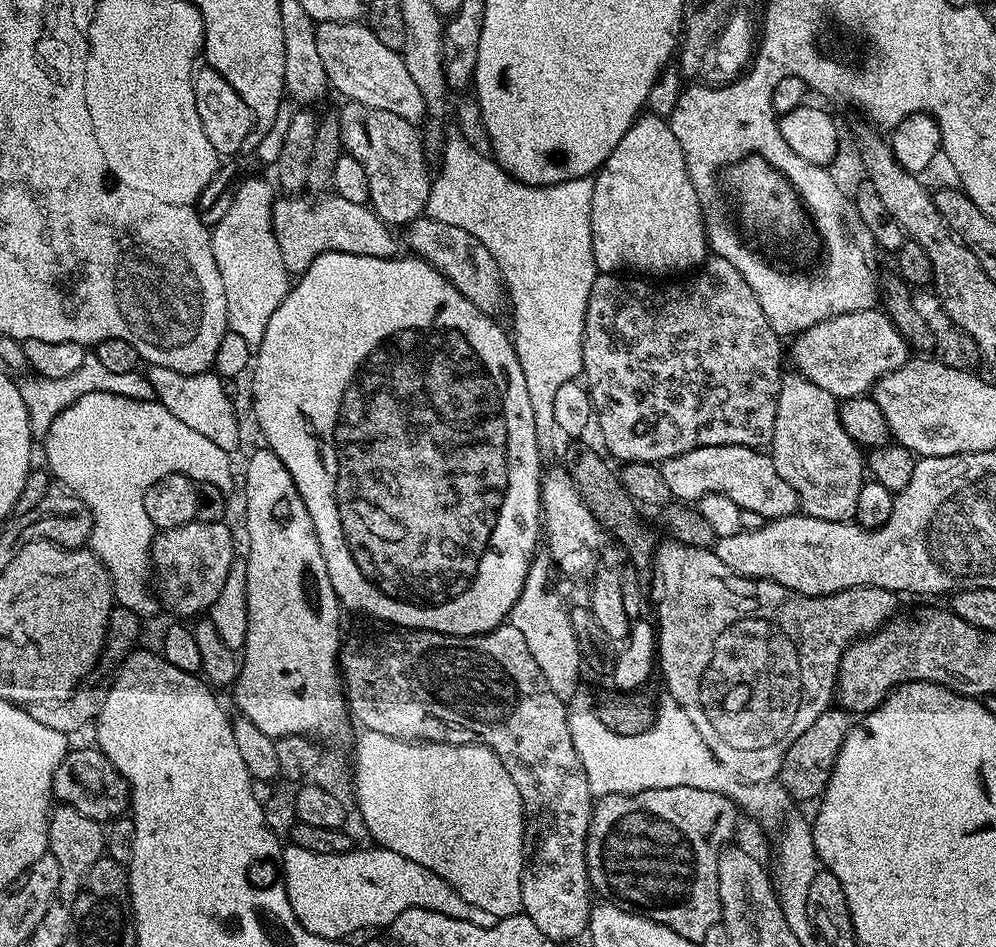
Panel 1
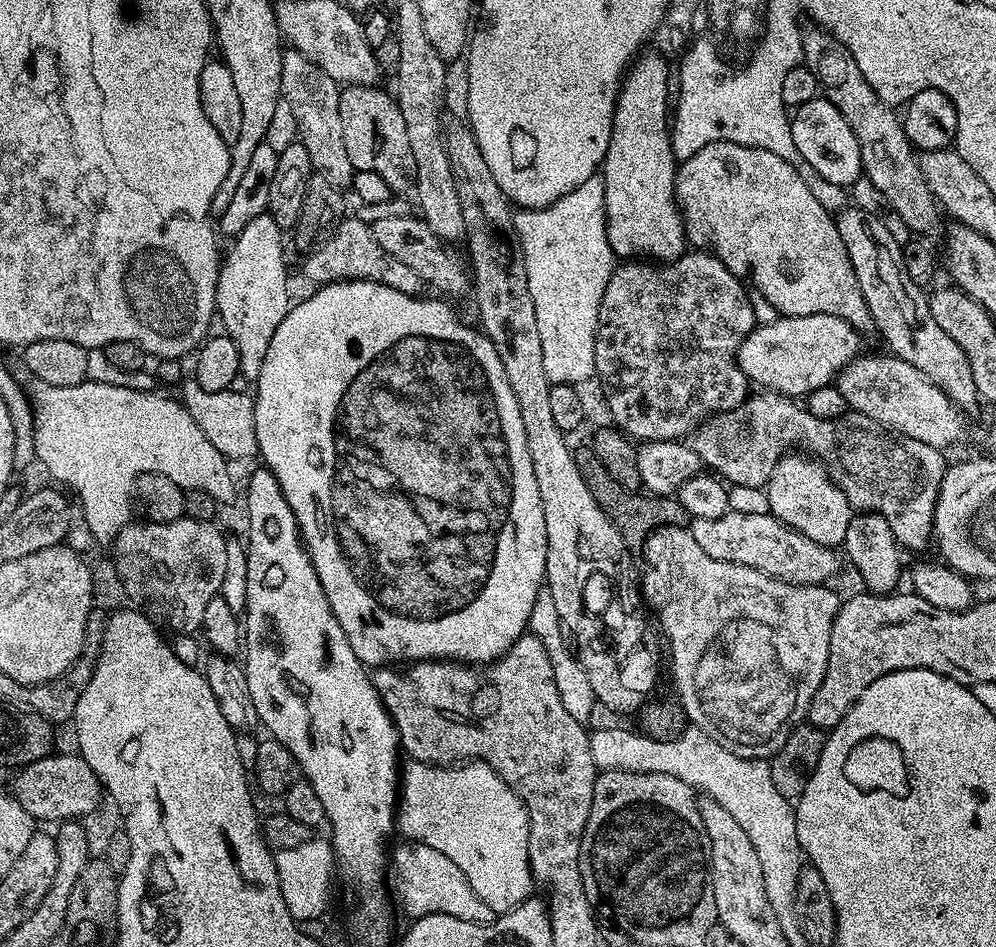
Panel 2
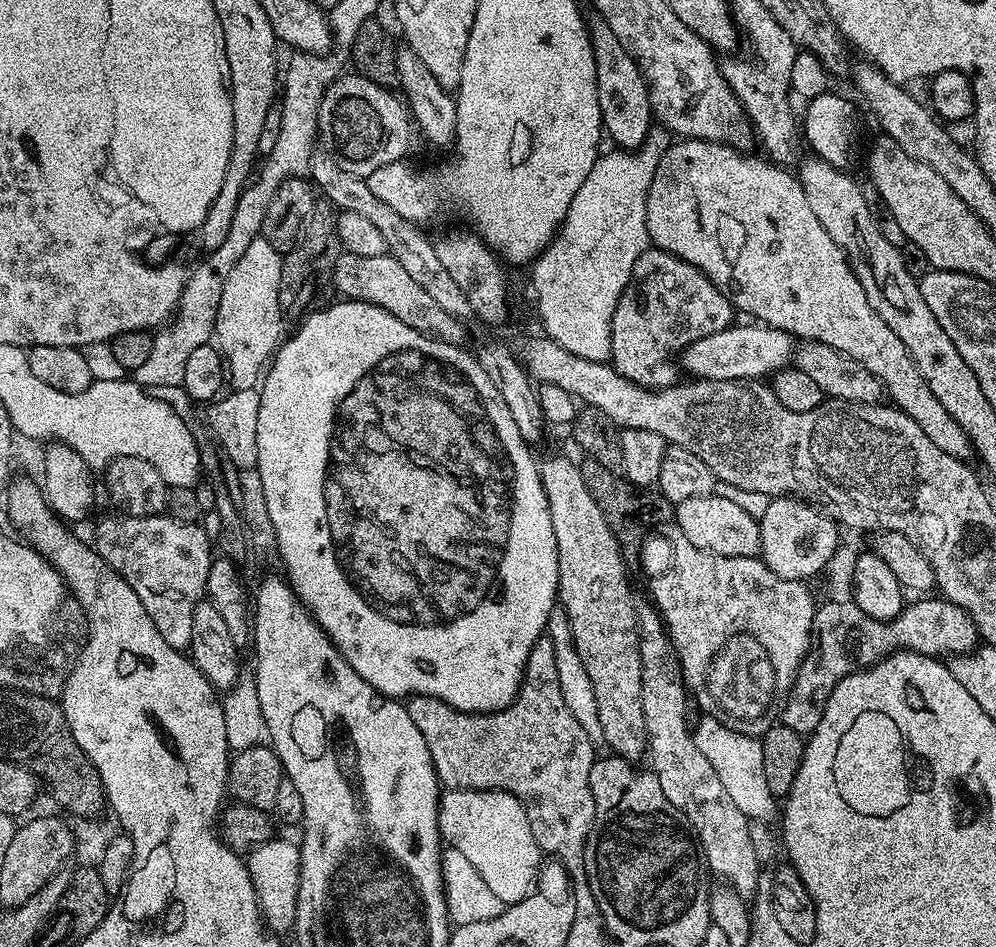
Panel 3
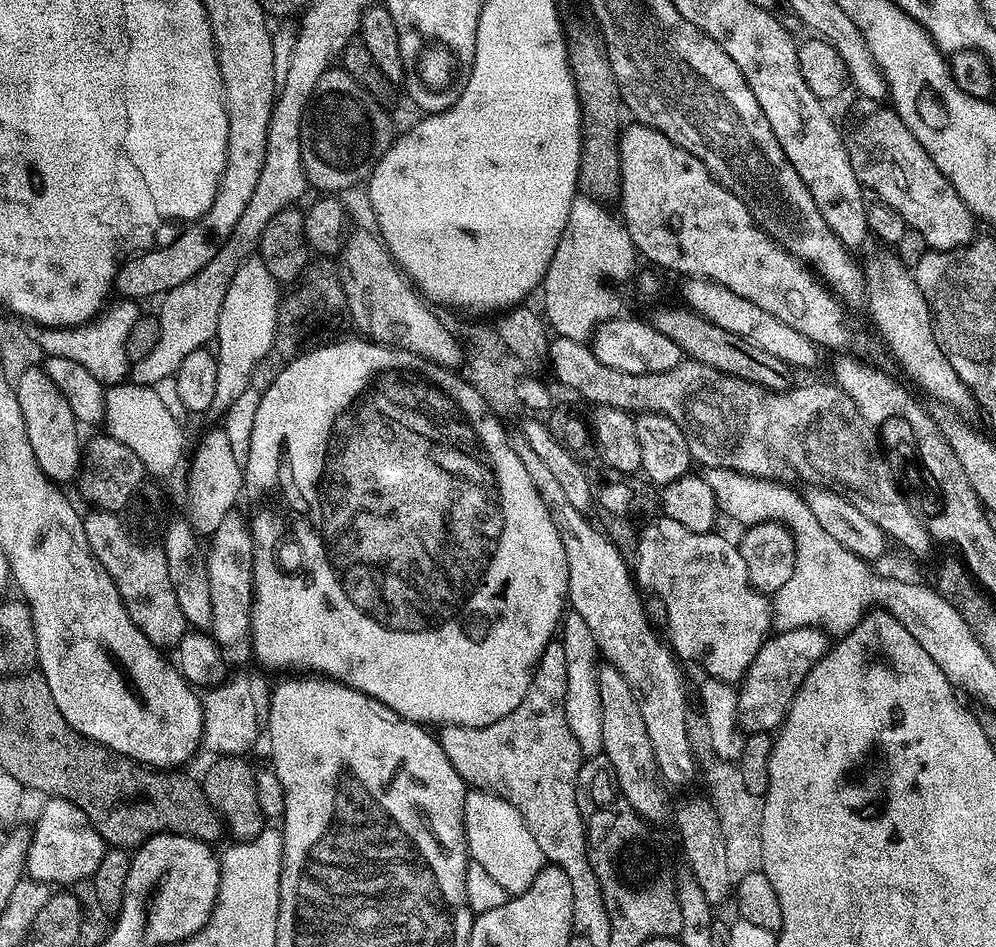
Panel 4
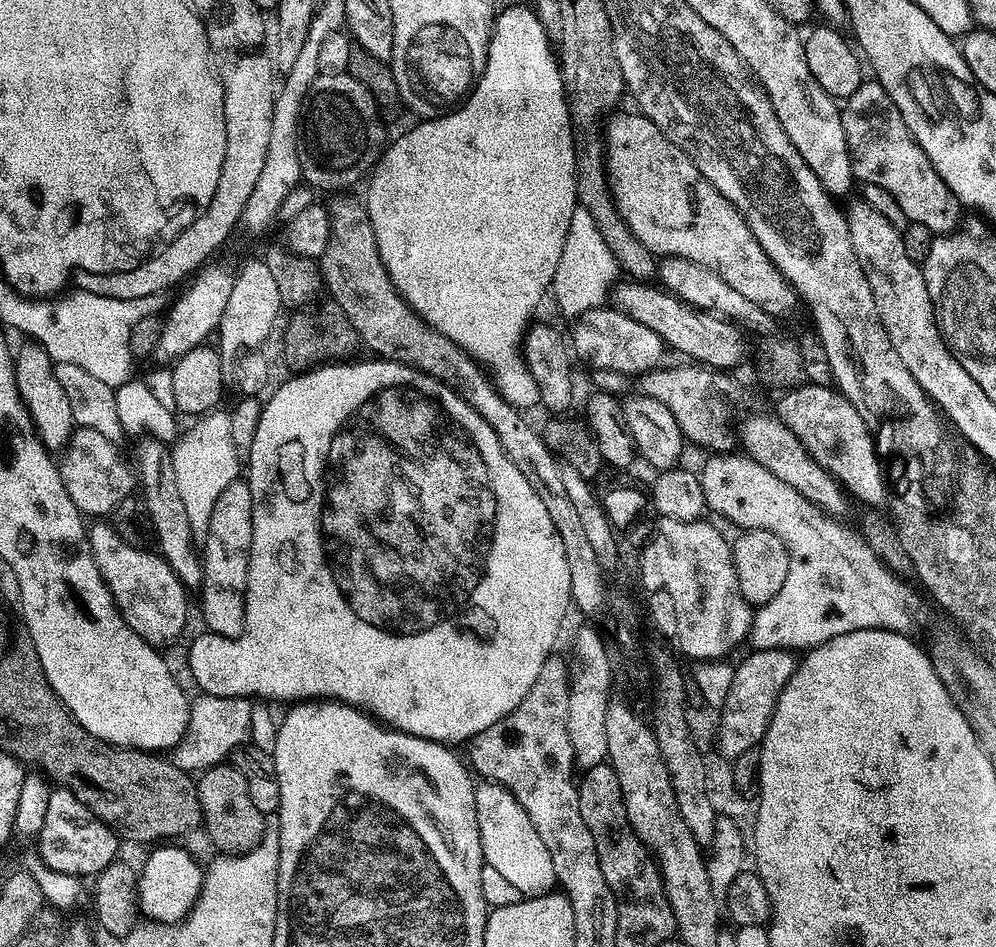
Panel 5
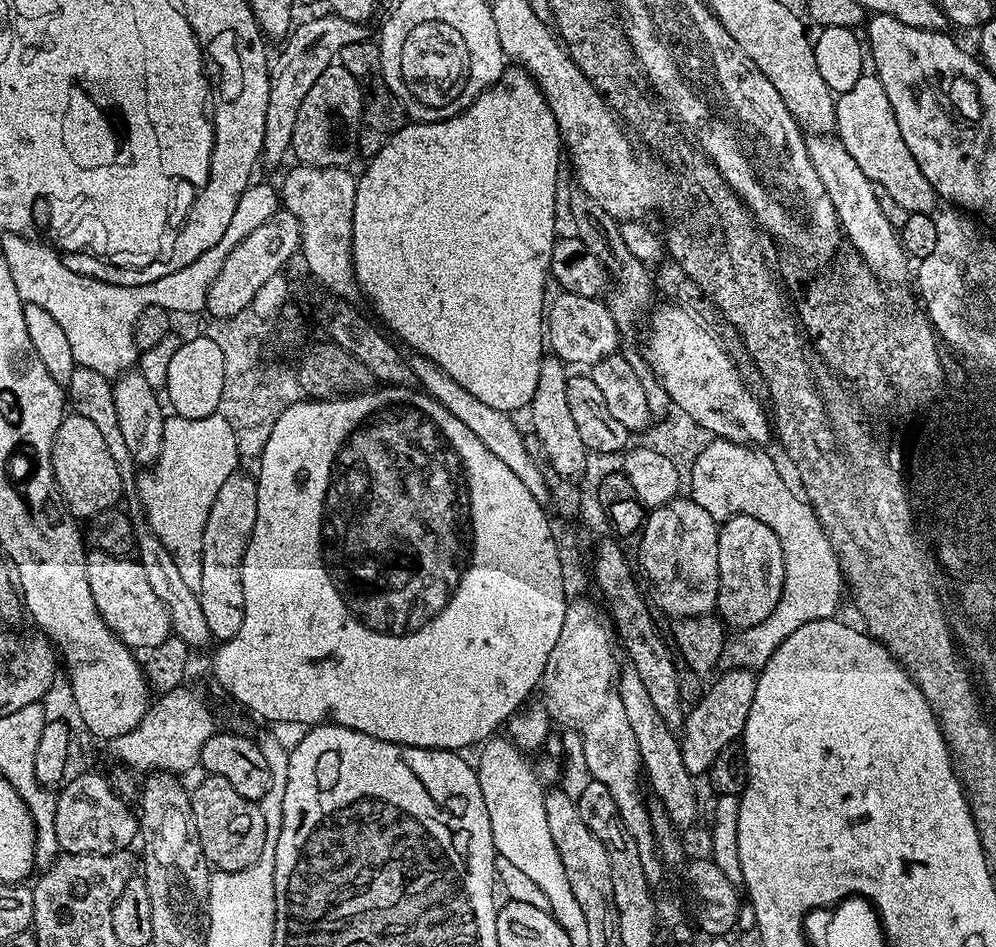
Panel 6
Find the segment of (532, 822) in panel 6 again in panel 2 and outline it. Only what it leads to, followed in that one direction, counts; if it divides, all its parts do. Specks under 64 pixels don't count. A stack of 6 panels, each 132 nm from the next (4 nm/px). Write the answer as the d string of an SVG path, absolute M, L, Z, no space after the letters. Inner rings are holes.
M409 759L407 763L402 768L402 791L398 796L399 831L401 828L408 835L405 837L409 841L434 846L434 850L442 850L442 854L446 854L446 858L450 858L450 862L454 862L454 866L458 866L458 870L462 870L462 874L466 874L466 882L470 882L474 894L478 894L478 898L482 898L482 902L486 902L486 906L490 906L490 910L494 910L497 914L511 912L523 900L529 899L531 892L528 891L532 888L534 877L532 868L528 864L528 812L518 798L516 791L488 764L460 762L455 766L441 766L439 764L424 764L421 760L414 759Z

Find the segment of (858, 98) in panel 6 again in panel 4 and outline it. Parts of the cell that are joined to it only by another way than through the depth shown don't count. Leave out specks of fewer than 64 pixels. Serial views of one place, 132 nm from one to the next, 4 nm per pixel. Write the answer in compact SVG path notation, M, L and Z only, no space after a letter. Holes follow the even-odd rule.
M860 98L857 101L852 108L852 121L848 124L848 132L846 128L844 145L850 154L850 166L854 166L854 174L861 186L878 198L882 198L882 202L886 202L894 210L898 210L898 214L902 214L908 227L918 230L918 234L926 238L931 250L952 251L955 248L965 248L976 240L978 236L976 233L977 217L973 216L951 181L934 164L930 154L926 154L918 138L910 134L906 122L902 122L897 109L878 100Z

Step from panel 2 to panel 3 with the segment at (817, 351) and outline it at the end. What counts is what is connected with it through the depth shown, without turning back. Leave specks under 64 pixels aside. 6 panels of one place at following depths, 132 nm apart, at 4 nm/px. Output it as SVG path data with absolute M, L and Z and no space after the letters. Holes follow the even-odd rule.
M759 322L747 323L733 323L731 328L723 328L718 334L708 334L688 345L682 353L683 371L685 368L689 377L702 380L760 380L793 363L794 338L790 333Z

